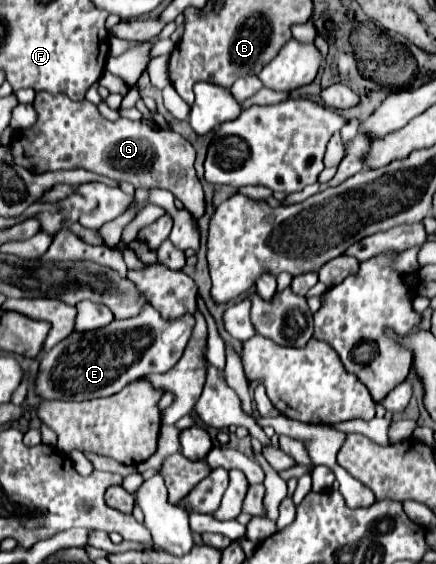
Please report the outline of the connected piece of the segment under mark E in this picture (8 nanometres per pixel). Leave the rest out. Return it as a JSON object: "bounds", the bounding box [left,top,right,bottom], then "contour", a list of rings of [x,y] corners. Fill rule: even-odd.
{"bounds":[35,302,193,400],"contour":[[[149,302],[133,318],[113,320],[109,326],[91,332],[71,332],[71,336],[43,356],[35,378],[37,394],[45,400],[91,400],[113,396],[123,390],[127,382],[151,372],[163,374],[173,368],[185,352],[191,332],[193,314],[165,320]]]}

